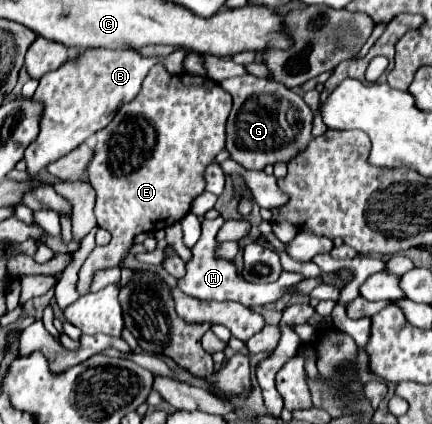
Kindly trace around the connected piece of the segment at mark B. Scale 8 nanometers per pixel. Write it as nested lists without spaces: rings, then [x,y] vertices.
[[[93,48],[45,74],[33,94],[33,100],[43,104],[43,114],[39,120],[39,134],[25,150],[27,174],[35,176],[43,172],[51,162],[69,154],[97,130],[105,128],[121,104],[133,100],[141,92],[141,84],[153,64],[157,64],[157,58],[145,58],[135,50]]]

